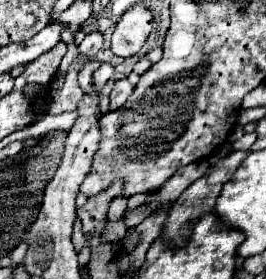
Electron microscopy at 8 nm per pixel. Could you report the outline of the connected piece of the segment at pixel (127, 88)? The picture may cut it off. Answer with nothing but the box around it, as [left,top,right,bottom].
[109,80,135,110]

